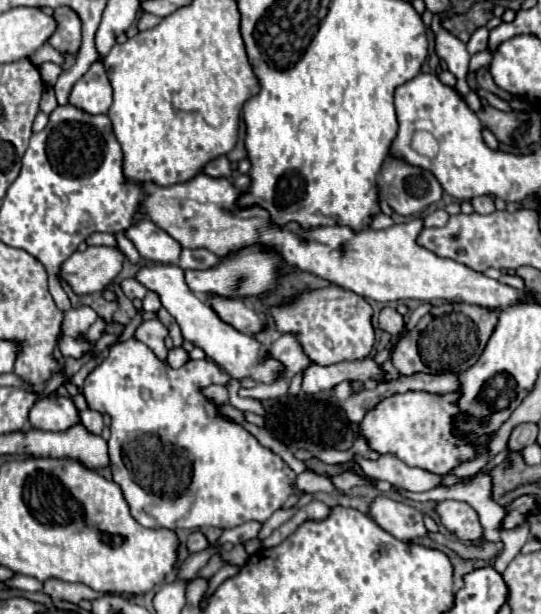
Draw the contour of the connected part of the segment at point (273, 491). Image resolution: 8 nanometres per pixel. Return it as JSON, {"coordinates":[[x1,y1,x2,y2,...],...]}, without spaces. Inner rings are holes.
{"coordinates":[[135,338,111,346,105,362,85,378,83,394,87,406,111,416,109,456,113,480,121,486,131,516,141,526,169,530,215,526,225,530,249,520,265,522,293,494,291,482,295,480,295,472,277,454,261,446,243,426,223,418,217,406,205,398,203,388,227,384,229,380,229,374,207,358,189,360,179,370,171,368,165,360,159,360,147,344],[151,500,159,502,153,510,149,510]]}

